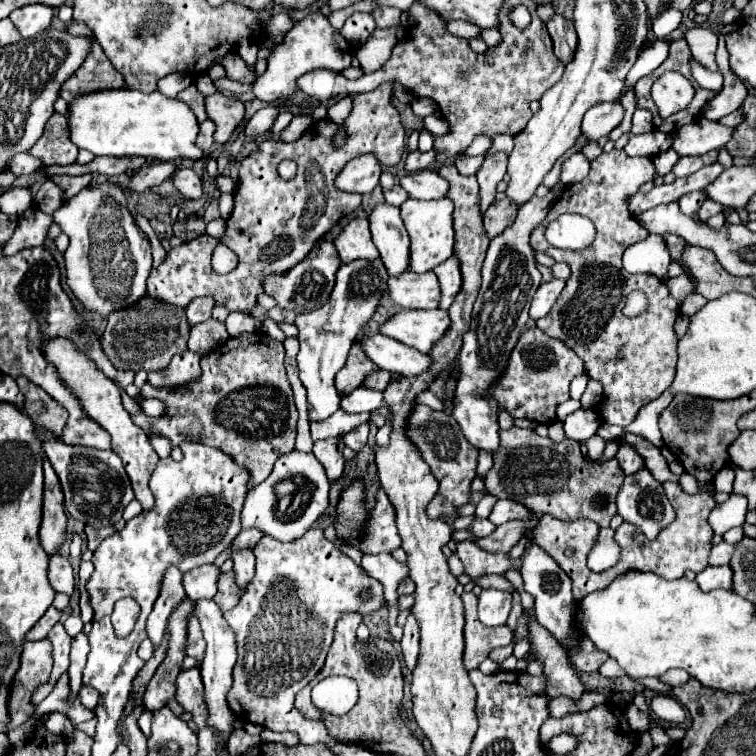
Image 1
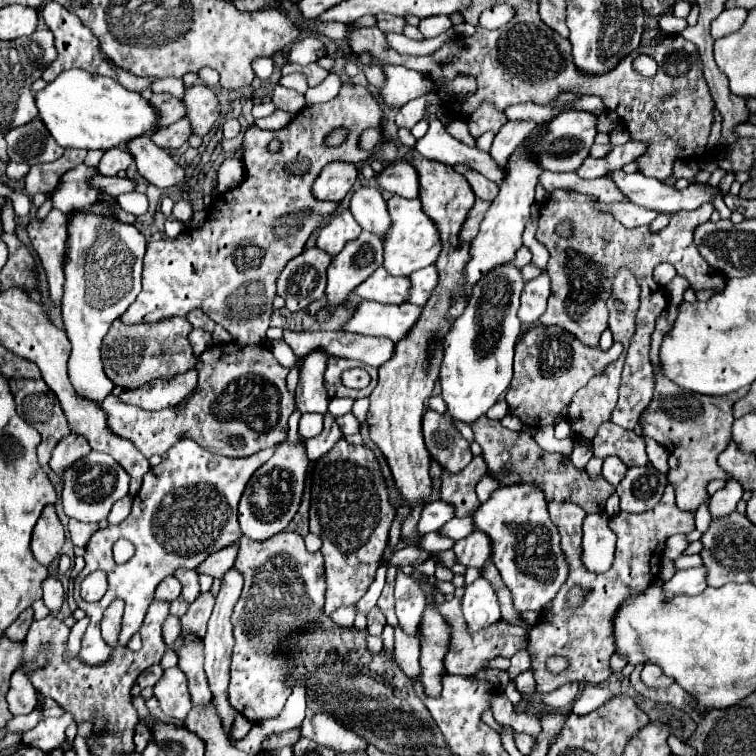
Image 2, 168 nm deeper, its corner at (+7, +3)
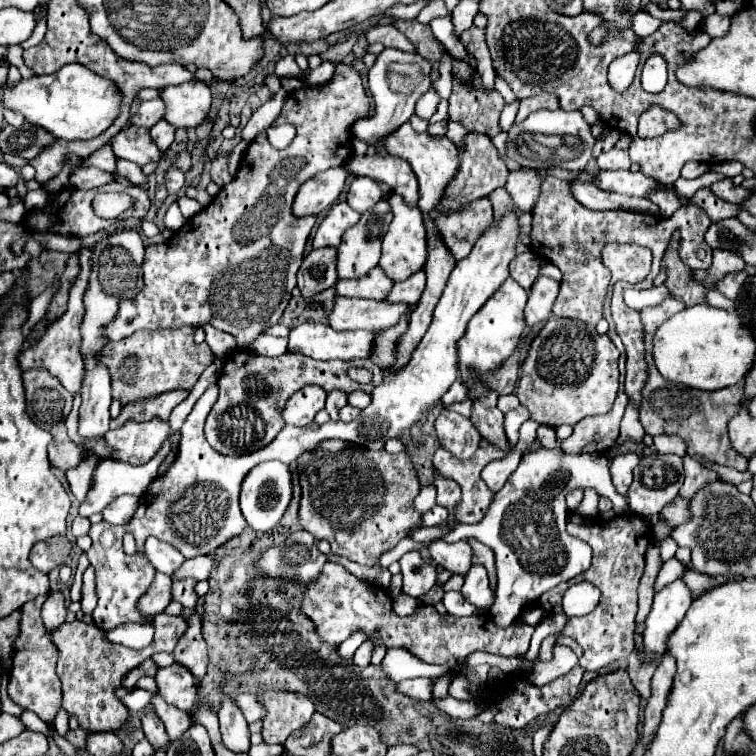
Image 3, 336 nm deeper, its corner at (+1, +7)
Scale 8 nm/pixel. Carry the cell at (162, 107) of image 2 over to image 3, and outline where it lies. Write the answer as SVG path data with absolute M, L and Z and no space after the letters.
M161 99L143 101L141 107L139 107L139 111L137 111L137 115L133 117L133 125L151 129L161 119L163 119L163 101Z

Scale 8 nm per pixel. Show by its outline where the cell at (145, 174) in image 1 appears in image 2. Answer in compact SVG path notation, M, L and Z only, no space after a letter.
M101 173L93 175L89 185L93 185L95 189L99 189L101 193L107 193L111 197L119 197L121 193L129 193L129 191L133 191L137 187L137 183L133 179L129 179L129 177L123 177L123 179L117 177L117 175L115 177L105 177Z

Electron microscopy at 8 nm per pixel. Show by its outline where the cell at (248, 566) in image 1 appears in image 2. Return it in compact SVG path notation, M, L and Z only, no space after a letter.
M231 569L231 573L225 573L223 577L223 583L221 583L221 591L217 595L217 601L215 601L215 609L213 609L213 615L209 619L209 625L207 625L207 635L205 635L205 675L209 679L209 689L211 689L211 703L221 719L221 725L227 733L227 737L231 739L231 727L233 727L233 721L235 721L235 715L237 711L231 707L229 703L229 695L227 695L227 687L229 687L229 663L231 663L231 649L233 649L233 625L231 625L231 613L233 613L233 607L237 603L237 597L241 595L241 575Z

